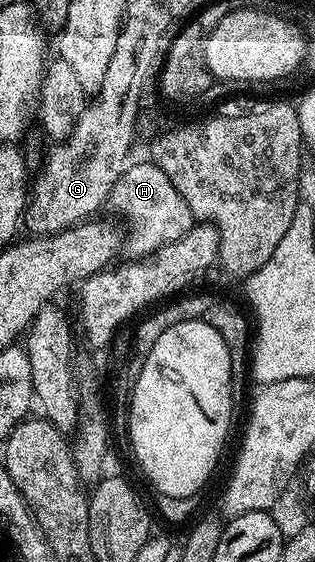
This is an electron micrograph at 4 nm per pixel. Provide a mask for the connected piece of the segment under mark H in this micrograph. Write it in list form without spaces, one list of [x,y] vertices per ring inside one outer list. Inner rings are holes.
[[[149,159],[125,168],[123,175],[119,175],[119,179],[111,187],[107,205],[125,220],[127,236],[123,241],[123,249],[133,259],[148,257],[167,243],[183,239],[183,235],[187,235],[187,231],[191,231],[195,223],[191,207],[187,207],[183,195],[179,195],[179,191],[171,187],[171,179],[167,179],[167,175],[163,175],[163,171],[159,171],[159,167]]]

